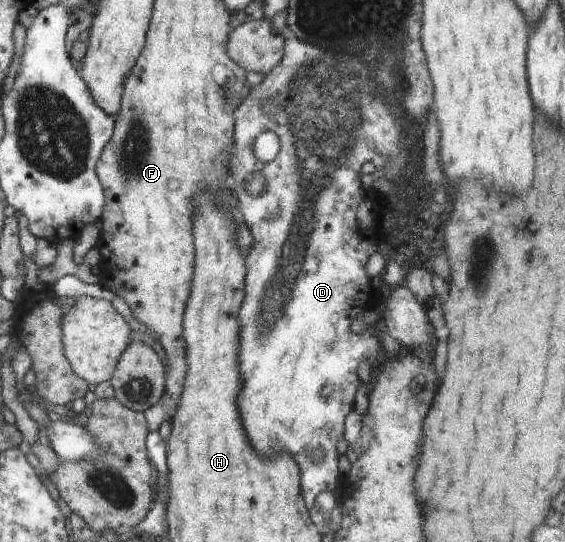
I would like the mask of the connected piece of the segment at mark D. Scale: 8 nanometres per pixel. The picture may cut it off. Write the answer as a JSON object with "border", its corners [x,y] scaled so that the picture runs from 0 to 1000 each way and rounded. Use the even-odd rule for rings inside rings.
{"border":[[[526,72],[526,74],[506,74],[506,76],[504,76],[504,77],[503,77],[503,98],[501,98],[501,103],[503,103],[503,105],[501,105],[501,107],[499,107],[499,113],[497,113],[497,114],[496,114],[496,116],[494,116],[494,118],[490,118],[490,122],[487,122],[487,125],[485,125],[485,127],[483,127],[483,129],[480,129],[480,133],[478,133],[478,135],[473,135],[473,137],[471,137],[471,138],[469,138],[469,140],[467,140],[467,146],[465,146],[465,148],[464,148],[464,149],[462,149],[462,151],[460,151],[460,153],[458,153],[458,155],[455,155],[455,157],[451,157],[451,159],[448,159],[448,161],[444,161],[444,164],[442,164],[442,168],[441,168],[441,173],[439,173],[439,175],[437,175],[437,177],[435,177],[435,179],[434,179],[434,181],[432,181],[432,186],[430,186],[430,188],[428,188],[428,190],[427,190],[427,192],[425,192],[425,194],[423,194],[423,196],[421,196],[421,197],[419,197],[419,199],[418,199],[418,201],[416,201],[416,203],[414,203],[414,255],[416,255],[416,258],[414,258],[414,260],[412,260],[412,262],[411,262],[411,277],[409,277],[409,279],[407,279],[407,295],[405,295],[405,299],[407,299],[407,325],[405,325],[405,327],[404,327],[404,332],[402,332],[402,334],[404,334],[404,339],[405,339],[405,345],[409,345],[409,347],[411,347],[411,354],[412,354],[412,356],[416,356],[416,362],[418,362],[418,373],[419,373],[419,375],[418,375],[418,378],[419,378],[419,380],[421,380],[421,386],[423,386],[423,387],[425,387],[425,393],[427,393],[427,395],[428,395],[428,406],[430,406],[430,408],[432,408],[432,410],[434,410],[434,411],[435,411],[435,415],[437,415],[437,417],[439,417],[439,419],[441,419],[441,424],[442,424],[442,430],[444,430],[444,435],[446,435],[446,437],[448,437],[448,446],[446,446],[446,452],[444,452],[444,454],[442,454],[442,461],[441,461],[441,463],[437,463],[437,465],[435,465],[435,467],[434,467],[434,472],[432,472],[432,483],[434,483],[434,487],[435,487],[435,504],[434,504],[434,513],[432,513],[432,535],[434,535],[434,539],[432,539],[432,542],[434,542],[434,546],[432,546],[432,550],[434,550],[434,554],[430,554],[430,557],[428,557],[428,561],[430,561],[430,565],[427,565],[427,572],[423,572],[423,587],[427,587],[427,598],[423,598],[423,601],[427,601],[427,620],[423,620],[423,631],[427,631],[427,649],[423,649],[423,661],[419,661],[419,664],[423,664],[423,683],[427,683],[427,705],[430,705],[430,720],[427,720],[427,723],[423,723],[423,764],[427,764],[427,779],[430,779],[430,786],[434,786],[434,801],[437,801],[437,812],[441,812],[441,815],[444,815],[444,823],[451,823],[451,834],[455,834],[455,838],[462,838],[462,841],[473,841],[473,838],[481,838],[481,836],[508,836],[508,838],[510,838],[510,839],[515,839],[515,841],[517,841],[517,843],[519,843],[519,849],[520,849],[520,851],[522,851],[522,852],[524,852],[524,854],[526,854],[526,856],[527,856],[527,862],[529,862],[529,863],[531,863],[531,895],[533,895],[533,897],[535,897],[535,913],[536,913],[536,919],[538,919],[538,924],[540,924],[540,926],[542,926],[542,935],[543,935],[543,937],[545,937],[545,941],[549,941],[549,939],[550,939],[550,937],[554,937],[554,932],[556,932],[556,926],[558,926],[558,917],[559,917],[559,915],[561,915],[561,913],[563,913],[563,911],[565,911],[565,910],[566,910],[566,908],[572,908],[572,906],[575,906],[575,904],[581,904],[581,906],[588,906],[588,908],[593,908],[593,895],[595,895],[595,893],[596,893],[596,882],[600,882],[600,873],[602,873],[602,871],[600,871],[600,863],[598,863],[598,862],[596,862],[596,854],[598,854],[598,847],[596,847],[596,845],[598,845],[598,839],[600,839],[600,838],[598,838],[598,836],[596,836],[596,823],[595,823],[595,819],[596,819],[596,810],[598,810],[598,808],[600,808],[600,806],[604,806],[604,803],[607,803],[607,801],[609,801],[609,779],[611,779],[611,773],[612,773],[612,768],[614,768],[614,766],[616,766],[616,764],[618,764],[618,762],[619,762],[619,756],[621,756],[621,755],[625,755],[625,753],[627,753],[627,738],[628,738],[628,723],[632,723],[632,714],[634,714],[634,712],[635,712],[635,710],[637,710],[637,708],[639,708],[639,703],[637,703],[637,699],[635,699],[635,694],[634,694],[634,692],[632,692],[632,679],[634,679],[634,675],[635,675],[635,670],[637,670],[637,668],[642,668],[642,664],[653,664],[653,670],[655,670],[655,673],[657,673],[657,679],[658,679],[658,675],[660,675],[660,670],[662,670],[662,668],[665,668],[665,657],[667,657],[667,649],[669,649],[669,646],[671,646],[671,631],[669,631],[669,627],[667,627],[667,624],[665,624],[665,620],[667,620],[667,618],[671,618],[671,614],[669,614],[669,613],[667,613],[667,611],[665,611],[665,609],[664,609],[664,605],[662,605],[662,600],[664,600],[664,598],[660,598],[660,601],[655,601],[655,603],[653,603],[653,607],[651,607],[651,609],[648,609],[648,611],[644,611],[644,613],[642,613],[642,616],[639,616],[639,618],[632,618],[632,616],[628,616],[628,614],[625,614],[625,613],[621,613],[621,611],[619,611],[619,600],[621,600],[621,596],[623,596],[623,594],[625,594],[625,590],[628,590],[628,587],[632,587],[632,583],[635,583],[635,579],[639,579],[639,577],[641,577],[641,576],[644,576],[644,574],[646,574],[646,570],[648,570],[648,566],[646,566],[646,559],[648,559],[648,557],[650,557],[650,550],[651,550],[651,542],[653,542],[653,541],[655,541],[655,539],[653,539],[653,535],[657,535],[657,531],[655,531],[655,530],[657,530],[657,524],[655,524],[655,522],[657,522],[657,515],[653,515],[653,513],[651,513],[651,511],[650,511],[650,502],[646,502],[646,487],[648,487],[648,483],[650,483],[650,480],[651,480],[651,476],[653,476],[653,474],[655,474],[655,472],[653,472],[653,469],[660,469],[660,465],[664,465],[664,450],[660,450],[660,443],[662,443],[662,439],[660,439],[660,435],[657,435],[657,432],[655,432],[655,428],[653,428],[653,417],[657,417],[657,428],[660,428],[660,424],[664,424],[664,406],[660,406],[660,402],[664,402],[664,391],[660,391],[660,387],[664,387],[664,384],[660,384],[660,373],[657,373],[657,387],[653,387],[653,365],[650,365],[650,347],[653,347],[653,343],[657,343],[657,336],[660,336],[660,328],[657,328],[657,325],[660,325],[660,321],[667,321],[667,330],[669,330],[669,325],[671,325],[671,323],[673,323],[673,319],[674,319],[674,317],[676,317],[676,319],[678,319],[678,317],[685,317],[685,325],[687,325],[687,327],[688,327],[688,328],[699,328],[699,327],[701,327],[701,325],[708,325],[708,321],[710,321],[710,314],[713,314],[713,312],[715,312],[715,310],[720,310],[720,303],[719,303],[719,301],[717,301],[717,295],[720,295],[720,290],[724,290],[724,288],[720,288],[720,284],[722,284],[722,280],[720,280],[720,273],[717,273],[717,266],[706,266],[706,262],[710,262],[710,255],[713,255],[713,244],[717,244],[717,240],[715,240],[715,238],[713,238],[713,234],[712,234],[712,232],[710,232],[710,214],[713,214],[713,212],[712,212],[712,210],[710,210],[710,207],[703,207],[703,205],[701,205],[701,201],[697,201],[697,197],[696,197],[696,196],[694,196],[694,192],[692,192],[692,190],[687,190],[687,188],[685,188],[685,185],[681,185],[681,192],[678,192],[678,185],[674,185],[674,181],[671,181],[671,173],[667,173],[667,155],[664,155],[664,151],[660,151],[660,144],[657,144],[657,140],[650,140],[650,118],[642,118],[642,122],[639,122],[639,111],[632,111],[632,107],[628,107],[628,111],[625,111],[625,107],[600,107],[600,111],[596,111],[596,107],[593,107],[593,114],[589,114],[589,107],[586,107],[586,103],[582,103],[582,96],[575,96],[575,92],[565,92],[565,89],[558,89],[558,85],[554,85],[554,81],[550,81],[550,79],[542,79],[542,77],[536,77],[536,76],[531,76],[531,74],[529,74],[529,72]],[[471,181],[481,181],[481,183],[483,183],[483,185],[485,185],[485,186],[487,186],[487,192],[488,192],[488,194],[490,194],[490,203],[488,203],[488,205],[487,205],[487,210],[481,210],[481,212],[471,212],[471,210],[469,210],[469,205],[467,205],[467,203],[465,203],[465,201],[464,201],[464,185],[465,185],[465,183],[471,183]],[[469,242],[480,242],[480,244],[485,244],[485,245],[487,245],[487,247],[488,247],[488,249],[490,249],[490,251],[492,251],[492,253],[494,253],[494,258],[496,258],[496,279],[494,279],[494,284],[490,284],[490,288],[488,288],[488,290],[487,290],[487,292],[485,292],[485,293],[483,293],[483,295],[481,295],[481,297],[480,297],[480,299],[478,299],[478,301],[464,301],[464,299],[462,299],[462,297],[460,297],[460,295],[458,295],[458,293],[453,293],[453,288],[451,288],[451,286],[450,286],[450,280],[448,280],[448,279],[446,279],[446,266],[448,266],[448,260],[450,260],[450,258],[451,258],[451,255],[455,255],[455,249],[460,249],[460,247],[462,247],[462,245],[464,245],[464,244],[469,244]],[[678,293],[683,293],[683,295],[688,295],[688,297],[687,297],[687,301],[685,301],[685,303],[683,303],[683,304],[676,304],[676,297],[678,297]],[[646,306],[650,306],[650,310],[653,310],[653,317],[646,317],[646,314],[642,314],[642,310],[646,310]],[[446,317],[448,317],[448,319],[450,319],[450,317],[464,317],[464,319],[465,319],[465,325],[467,325],[467,327],[469,327],[469,336],[471,336],[471,349],[469,349],[469,351],[467,351],[467,352],[465,352],[465,354],[464,354],[464,356],[462,356],[462,358],[460,358],[460,360],[455,360],[455,362],[451,362],[451,360],[448,360],[448,362],[444,362],[444,360],[442,360],[442,358],[441,358],[441,352],[435,352],[435,351],[434,351],[434,336],[435,336],[435,323],[441,323],[441,325],[444,325],[444,321],[446,321]],[[646,321],[657,321],[657,325],[653,325],[653,336],[642,336],[642,328],[639,328],[639,339],[635,339],[635,325],[646,325]],[[575,712],[586,712],[586,716],[589,716],[589,723],[586,723],[586,729],[584,729],[584,731],[582,731],[582,732],[572,732],[572,731],[568,731],[568,720],[572,720],[572,716],[575,716]],[[559,832],[566,832],[566,834],[568,834],[568,836],[570,836],[570,839],[568,839],[568,841],[566,841],[566,847],[559,847],[559,845],[558,845],[558,843],[556,843],[556,839],[558,839],[558,838],[559,838]]]}

